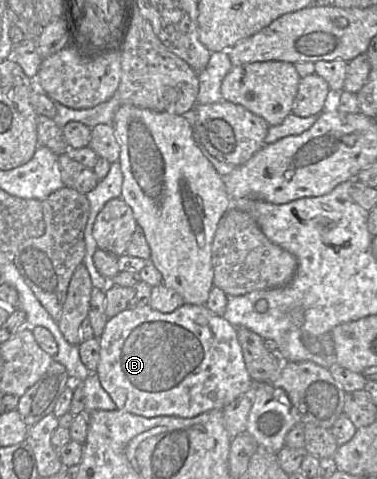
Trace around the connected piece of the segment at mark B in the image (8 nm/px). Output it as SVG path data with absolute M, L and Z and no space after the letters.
M184 304L170 313L144 305L124 310L108 319L98 338L100 359L96 369L103 388L118 410L153 418L189 418L213 409L223 409L243 394L251 394L254 381L245 365L237 328L206 305Z

